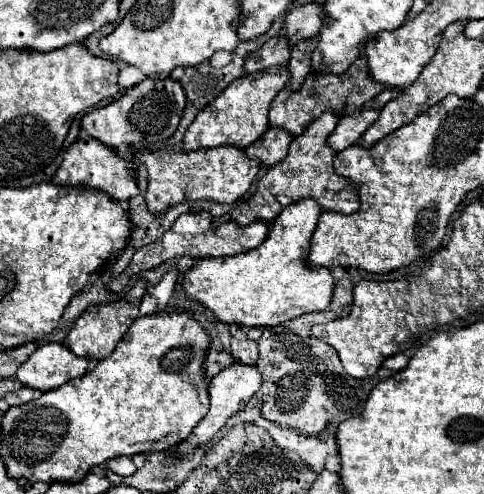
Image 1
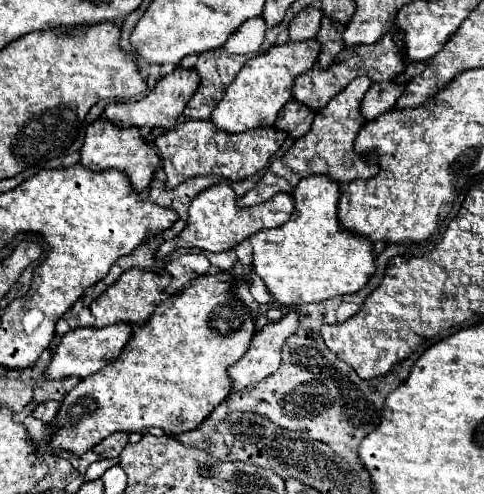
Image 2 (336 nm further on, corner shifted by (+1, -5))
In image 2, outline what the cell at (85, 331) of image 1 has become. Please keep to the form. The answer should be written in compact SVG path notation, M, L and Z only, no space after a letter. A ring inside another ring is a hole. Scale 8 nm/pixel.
M131 268L119 276L115 284L111 284L93 304L89 306L93 316L95 316L95 328L103 328L109 324L119 324L119 322L129 322L129 324L141 324L145 322L153 310L161 304L161 294L163 290L171 284L169 274L155 274L155 272L145 272L139 268Z

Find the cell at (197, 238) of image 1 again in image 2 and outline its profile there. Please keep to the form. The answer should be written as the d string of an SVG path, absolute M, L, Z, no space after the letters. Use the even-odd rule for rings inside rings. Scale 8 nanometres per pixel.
M227 182L213 184L207 190L203 190L199 196L193 198L189 206L189 224L179 234L179 238L167 242L163 248L159 248L159 256L167 256L177 246L179 248L199 248L207 252L225 252L235 248L239 242L249 238L251 234L263 230L263 228L277 228L283 226L295 208L295 200L291 194L277 194L275 198L261 202L257 206L249 208L237 208L237 196L233 188Z

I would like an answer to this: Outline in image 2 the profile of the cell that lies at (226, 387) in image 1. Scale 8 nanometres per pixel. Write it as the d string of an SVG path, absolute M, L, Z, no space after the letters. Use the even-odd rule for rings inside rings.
M289 312L281 320L267 324L255 334L245 356L229 366L229 376L233 380L233 390L241 392L273 374L281 366L281 348L285 340L295 334L299 324L299 314Z

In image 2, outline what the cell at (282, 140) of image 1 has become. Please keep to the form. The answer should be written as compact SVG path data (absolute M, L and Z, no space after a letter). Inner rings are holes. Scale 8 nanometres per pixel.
M291 98L283 106L283 110L279 112L279 116L275 120L275 128L285 130L291 138L297 140L297 138L301 138L303 134L309 132L313 118L315 118L315 112L309 106L305 106L299 100Z

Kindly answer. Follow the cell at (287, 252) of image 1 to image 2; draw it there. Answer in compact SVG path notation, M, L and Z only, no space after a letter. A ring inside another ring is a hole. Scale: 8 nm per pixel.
M323 174L303 178L293 192L295 210L289 222L279 228L259 230L249 238L253 244L253 268L265 280L279 306L299 306L355 294L375 274L373 242L347 232L337 220L339 192L339 182L323 178Z

